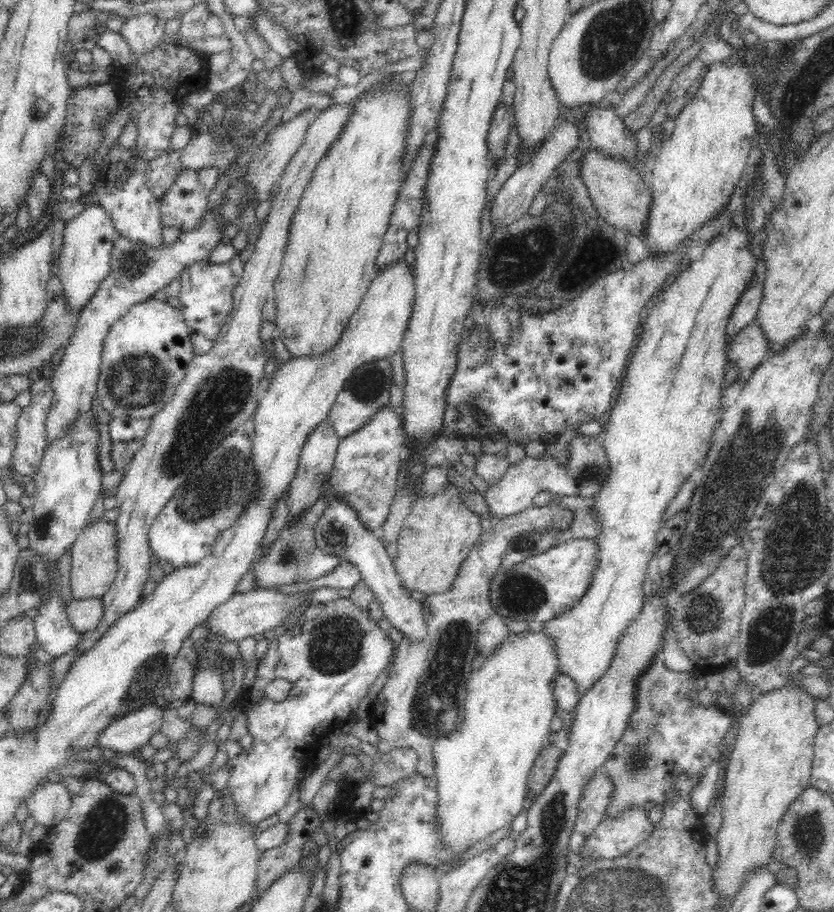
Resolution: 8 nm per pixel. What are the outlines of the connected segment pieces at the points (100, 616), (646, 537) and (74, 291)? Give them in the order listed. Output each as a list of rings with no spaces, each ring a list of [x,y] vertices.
[[[88,597],[87,599],[72,599],[67,604],[66,614],[74,629],[81,634],[96,629],[104,619],[104,603],[102,597]]]
[[[736,227],[729,228],[726,234],[718,235],[710,241],[710,245],[704,250],[703,256],[700,259],[695,259],[689,264],[686,271],[675,275],[672,279],[672,284],[666,288],[665,292],[660,295],[660,298],[654,303],[650,314],[644,319],[638,334],[638,341],[634,355],[629,358],[625,373],[622,378],[622,387],[616,400],[616,404],[610,408],[609,415],[606,419],[606,428],[602,431],[601,439],[603,440],[603,449],[605,458],[608,459],[609,469],[606,480],[600,484],[600,490],[592,496],[589,511],[592,518],[598,523],[598,532],[592,538],[594,545],[596,545],[596,566],[592,570],[592,576],[589,580],[588,586],[585,588],[584,594],[571,606],[570,609],[559,612],[554,619],[548,622],[537,625],[538,630],[544,631],[544,635],[553,642],[553,650],[556,653],[556,670],[564,676],[569,676],[574,684],[577,686],[578,694],[584,694],[590,690],[598,680],[602,680],[602,676],[606,674],[610,664],[614,662],[614,654],[620,646],[620,639],[631,628],[630,623],[634,623],[642,612],[644,606],[644,580],[648,575],[648,564],[654,557],[656,548],[658,546],[658,532],[663,526],[663,520],[668,506],[671,501],[676,499],[680,488],[689,480],[690,475],[698,468],[698,464],[702,462],[708,454],[708,450],[712,446],[712,438],[717,424],[720,422],[723,415],[723,408],[720,405],[722,384],[724,382],[724,365],[727,363],[725,355],[725,340],[727,338],[727,322],[730,313],[733,311],[733,306],[736,304],[738,297],[746,290],[746,286],[750,284],[752,269],[754,268],[755,260],[749,246],[747,246],[747,234],[745,230],[740,230]]]
[[[87,203],[77,216],[65,222],[62,250],[57,260],[66,307],[70,307],[74,313],[77,314],[90,298],[93,298],[100,282],[108,276],[111,254],[117,237],[118,232],[112,217],[100,203]]]

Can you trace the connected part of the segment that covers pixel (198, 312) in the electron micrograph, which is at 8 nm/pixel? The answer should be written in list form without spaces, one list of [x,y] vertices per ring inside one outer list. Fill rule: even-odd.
[[[234,251],[228,262],[216,263],[210,259],[201,260],[192,264],[186,263],[181,270],[181,292],[176,299],[168,298],[168,303],[178,309],[188,330],[196,355],[202,354],[211,348],[218,336],[221,326],[226,322],[230,309],[230,297],[237,280],[241,279],[245,262],[240,257],[241,251]]]

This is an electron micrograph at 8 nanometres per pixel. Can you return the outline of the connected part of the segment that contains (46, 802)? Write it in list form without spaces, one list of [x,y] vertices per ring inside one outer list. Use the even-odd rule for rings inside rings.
[[[58,779],[32,792],[26,805],[27,813],[34,818],[36,825],[51,827],[66,816],[71,800],[62,779]]]

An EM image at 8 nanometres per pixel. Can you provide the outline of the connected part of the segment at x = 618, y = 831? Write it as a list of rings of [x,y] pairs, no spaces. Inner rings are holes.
[[[626,808],[620,818],[603,819],[592,835],[585,839],[581,856],[593,852],[593,861],[598,857],[611,859],[641,846],[654,831],[646,815],[641,808]]]

